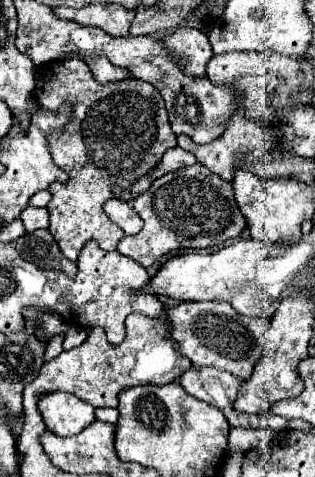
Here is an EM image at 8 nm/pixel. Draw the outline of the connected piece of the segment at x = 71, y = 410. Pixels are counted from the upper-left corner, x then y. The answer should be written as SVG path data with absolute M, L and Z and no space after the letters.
M52 391L38 397L38 409L46 427L60 437L78 435L94 421L94 407L66 391Z

